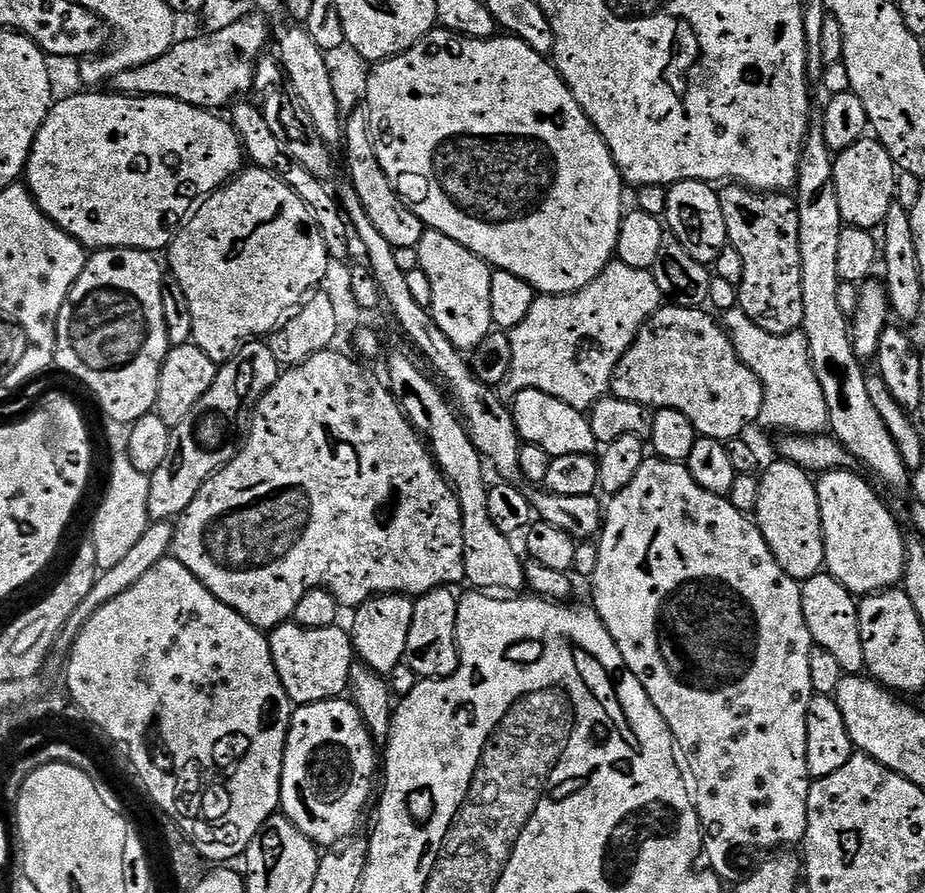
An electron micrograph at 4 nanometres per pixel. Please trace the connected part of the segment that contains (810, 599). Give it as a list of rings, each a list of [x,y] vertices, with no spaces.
[[[817,574],[803,581],[800,597],[804,620],[808,624],[808,632],[813,641],[833,655],[845,673],[859,673],[865,663],[860,633],[860,610],[853,593],[843,588],[831,574]]]

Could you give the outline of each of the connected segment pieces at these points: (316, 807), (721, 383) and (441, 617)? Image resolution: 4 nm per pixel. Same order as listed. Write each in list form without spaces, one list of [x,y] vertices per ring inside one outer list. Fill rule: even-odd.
[[[333,698],[331,700],[319,700],[318,702],[314,702],[313,704],[302,704],[299,705],[292,713],[292,724],[288,727],[288,745],[284,748],[284,765],[282,766],[282,778],[280,779],[280,808],[282,809],[283,815],[286,816],[289,820],[292,821],[292,825],[295,826],[297,831],[299,831],[306,839],[311,840],[313,844],[317,846],[323,846],[323,844],[336,844],[339,840],[341,842],[347,841],[352,831],[355,830],[356,827],[360,824],[360,819],[364,816],[364,807],[368,804],[368,799],[372,796],[372,787],[377,787],[378,778],[376,782],[376,764],[378,768],[378,756],[376,760],[376,744],[372,741],[373,733],[370,731],[369,725],[366,723],[364,717],[361,716],[359,709],[356,708],[356,705],[353,704],[351,699],[348,698]]]
[[[672,302],[676,304],[668,304],[665,308],[657,307],[655,311],[649,315],[648,319],[640,325],[635,339],[632,344],[623,352],[619,363],[617,364],[615,371],[612,373],[612,382],[610,385],[611,391],[615,395],[619,396],[623,400],[634,400],[641,406],[649,406],[648,404],[656,406],[669,406],[671,408],[678,408],[685,412],[689,418],[692,419],[692,423],[697,426],[703,426],[703,424],[709,424],[712,428],[732,428],[735,424],[744,424],[751,416],[759,417],[764,411],[764,398],[765,391],[764,385],[759,376],[752,371],[751,365],[745,363],[740,353],[736,351],[736,346],[732,341],[731,335],[726,331],[725,325],[720,324],[711,316],[708,312],[703,312],[700,308],[683,308],[683,303]]]
[[[441,586],[438,588],[431,588],[430,591],[424,593],[423,596],[419,597],[412,605],[412,621],[410,622],[410,638],[406,642],[406,650],[404,655],[406,657],[406,664],[409,664],[414,671],[417,672],[417,677],[420,678],[443,678],[452,675],[456,671],[456,667],[460,664],[460,645],[456,642],[456,619],[458,618],[458,610],[460,609],[458,603],[458,596],[452,593],[453,589],[448,586]]]

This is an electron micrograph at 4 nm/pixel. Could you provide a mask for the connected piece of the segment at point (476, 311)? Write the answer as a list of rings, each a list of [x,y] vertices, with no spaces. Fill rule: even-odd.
[[[439,230],[425,231],[418,245],[418,266],[430,278],[432,302],[430,315],[452,345],[457,349],[475,349],[484,343],[493,331],[494,321],[490,310],[490,278],[493,269],[487,259],[460,244],[453,236]]]

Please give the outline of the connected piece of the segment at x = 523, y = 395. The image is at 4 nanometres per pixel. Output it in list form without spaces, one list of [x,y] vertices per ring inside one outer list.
[[[539,386],[521,388],[515,394],[516,405],[512,404],[510,409],[521,441],[537,444],[549,454],[593,451],[592,447],[598,443],[598,437],[592,431],[589,417],[585,413],[583,416],[579,407]]]

